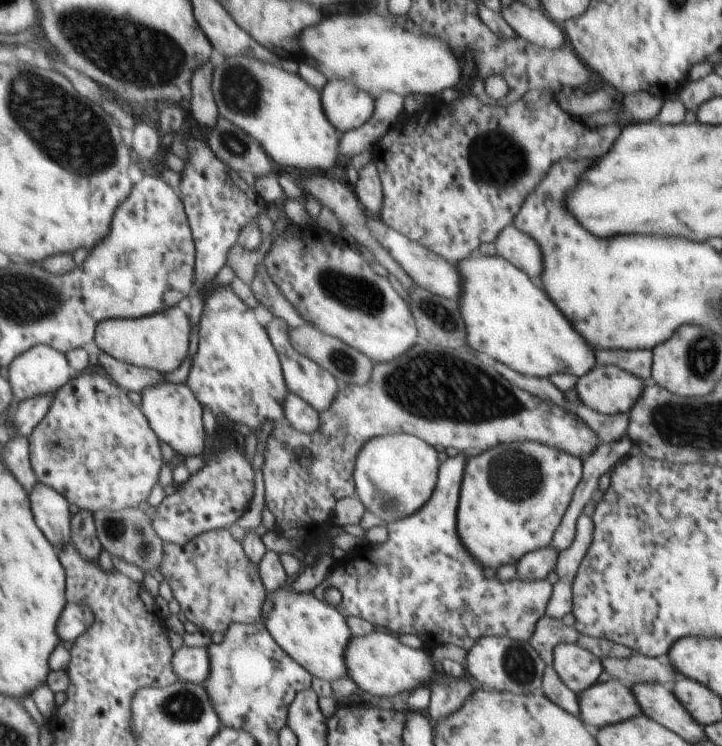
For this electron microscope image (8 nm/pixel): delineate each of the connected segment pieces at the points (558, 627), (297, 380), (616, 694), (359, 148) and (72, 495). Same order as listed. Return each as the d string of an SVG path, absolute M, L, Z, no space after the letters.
M543 616L535 624L534 632L527 640L538 651L538 656L545 666L552 663L552 648L559 642L575 642L578 634L573 627L566 627L561 619Z
M266 317L265 322L267 323L267 332L271 332L269 337L274 343L279 360L281 360L282 376L289 392L296 394L301 400L311 405L311 408L314 408L315 412L326 411L331 402L335 400L335 396L337 396L339 381L330 372L327 372L327 369L312 361L310 357L303 356L291 346L288 334L285 334L285 322L281 318L277 317L269 320L269 317Z
M614 679L595 683L575 696L578 704L576 714L585 724L596 729L643 714L629 687Z
M391 91L380 92L373 98L371 116L359 127L344 132L340 137L340 152L343 156L355 156L369 150L385 132L390 131L395 116L402 111L403 97Z
M92 368L88 373L73 376L69 383L60 388L49 414L29 437L30 459L37 480L55 488L80 509L91 509L94 513L145 506L163 468L160 438L151 428L146 414L129 400L123 387L107 376L97 374Z

